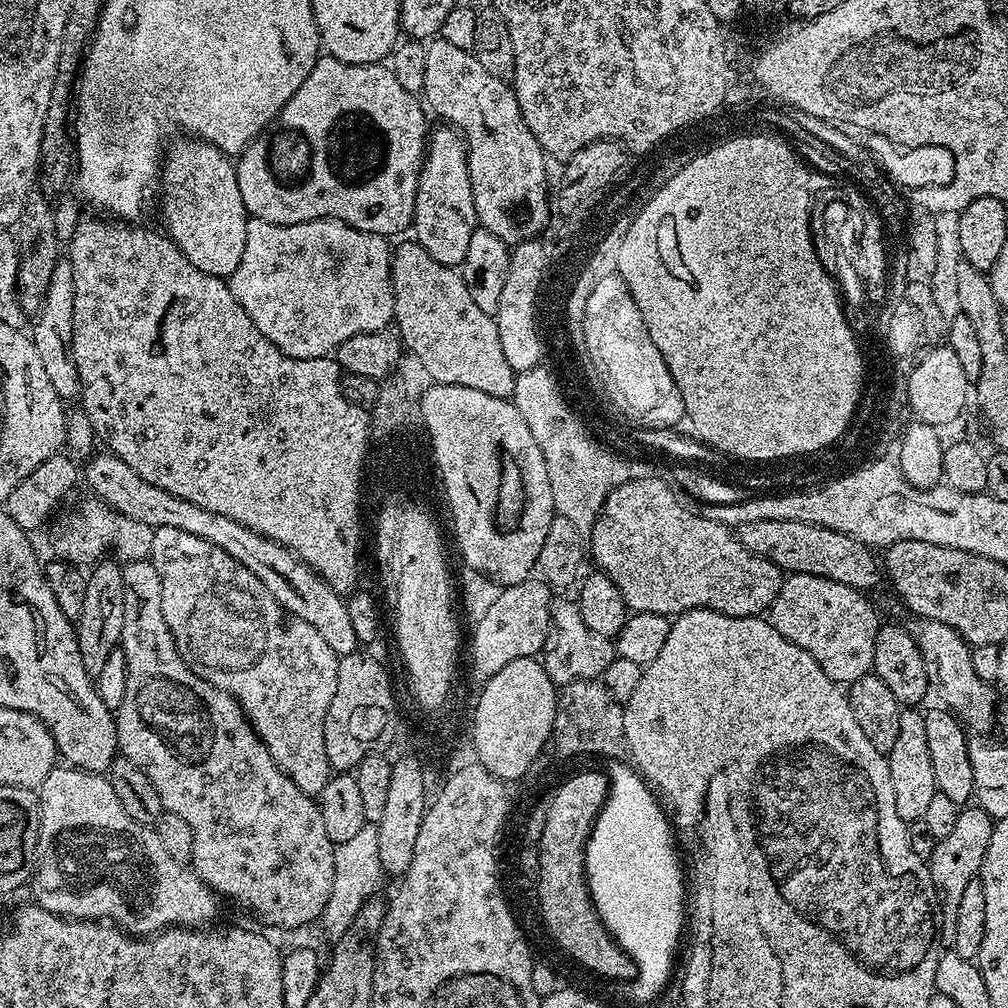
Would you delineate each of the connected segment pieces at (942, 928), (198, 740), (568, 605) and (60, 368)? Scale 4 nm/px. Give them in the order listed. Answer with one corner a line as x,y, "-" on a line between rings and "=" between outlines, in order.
979,806
961,807
954,831
946,834
946,838
936,841
932,858
927,861
936,891
938,940
941,945
944,943
944,946
950,946
954,942
954,930
958,924
958,905
962,902
962,893
966,891
966,886
970,886
970,882
980,875
980,867
986,858
986,846
990,846
993,823
992,817
=
151,559
127,561
123,565
123,570
126,610
119,651
123,652
126,658
126,698
122,698
122,706
114,716
119,755
130,758
130,762
134,762
134,766
138,766
138,770
142,770
146,778
154,782
154,790
158,790
158,798
162,798
164,811
178,814
178,818
182,818
190,826
194,834
190,867
198,874
198,878
202,878
212,887
213,892
245,904
262,923
269,924
272,928
300,928
311,920
319,921
324,915
326,902
330,902
330,894
334,890
334,854
336,853
336,845
330,842
330,838
326,838
326,826
322,823
319,803
302,790
298,790
298,786
291,778
276,765
274,758
270,756
270,750
266,750
266,746
260,741
260,735
252,728
252,723
244,717
239,702
229,692
223,692
221,688
216,688
210,682
198,678
198,674
194,674
194,670
180,657
176,640
166,626
166,618
162,618
162,582
158,578
158,570
154,570
=
555,599
552,603
553,636
550,649
545,653
542,663
548,676
558,686
574,680
597,679
601,677
617,653
615,641
594,633
582,620
579,605
572,599
=
60,258
54,266
50,277
49,289
46,290
44,303
35,317
36,325
30,328
30,335
34,342
34,350
38,350
38,358
54,390
65,402
75,401
80,395
80,379
78,366
74,366
72,357
72,319
74,318
74,270
72,262
67,258

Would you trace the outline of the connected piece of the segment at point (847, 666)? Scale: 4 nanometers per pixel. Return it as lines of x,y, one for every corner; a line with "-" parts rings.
793,572
781,583
770,609
770,623
782,638
794,642
822,666
824,673
841,686
872,672
874,642
882,617
867,600
865,593
837,580
814,574

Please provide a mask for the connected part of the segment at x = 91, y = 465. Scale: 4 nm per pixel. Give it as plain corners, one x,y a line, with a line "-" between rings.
112,453
93,455
84,465
83,481
85,478
93,491
91,493
97,499
110,505
116,512
136,522
143,522
151,528
173,526
175,529
184,530
188,534
195,534
212,542
258,577
270,590
270,594
274,595
275,600
283,606
285,612
290,612
314,626
337,657
345,656
354,650
354,634
353,627
350,626
347,601
291,549
258,535
256,531
226,518
225,515
206,510
205,507
178,498
168,491
161,490
160,487
152,486

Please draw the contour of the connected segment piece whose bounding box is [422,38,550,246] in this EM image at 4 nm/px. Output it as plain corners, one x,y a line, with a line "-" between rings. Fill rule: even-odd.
432,38
426,44
426,82
422,96
427,107
431,111
433,108
444,119
441,121
445,125
455,128
468,146
468,173
479,227
502,238
502,242
509,246
539,237
549,227
549,161
534,134
530,134
530,126
526,126
522,110
518,110
518,98
511,83
494,78
494,74
487,72
472,52
461,50
451,42

